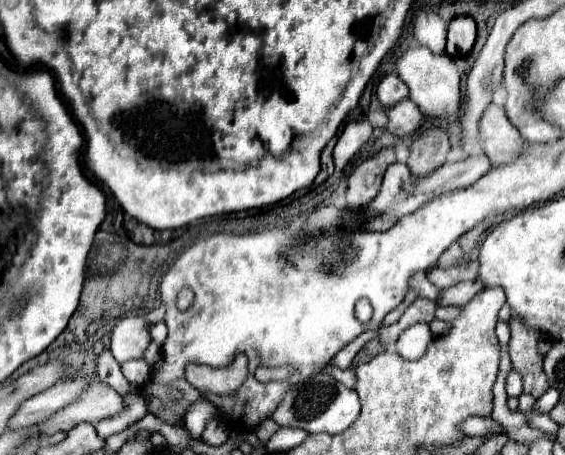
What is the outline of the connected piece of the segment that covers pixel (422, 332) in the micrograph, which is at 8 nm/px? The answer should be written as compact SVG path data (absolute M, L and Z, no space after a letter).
M415 323L407 331L403 331L395 343L395 351L403 359L421 359L427 351L427 345L433 341L433 335L429 331L427 323Z

